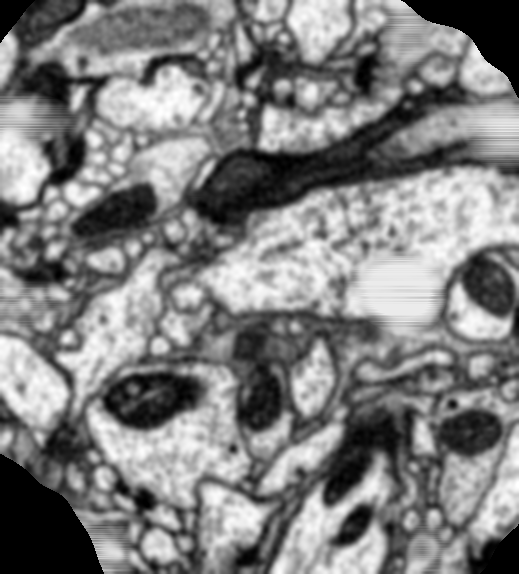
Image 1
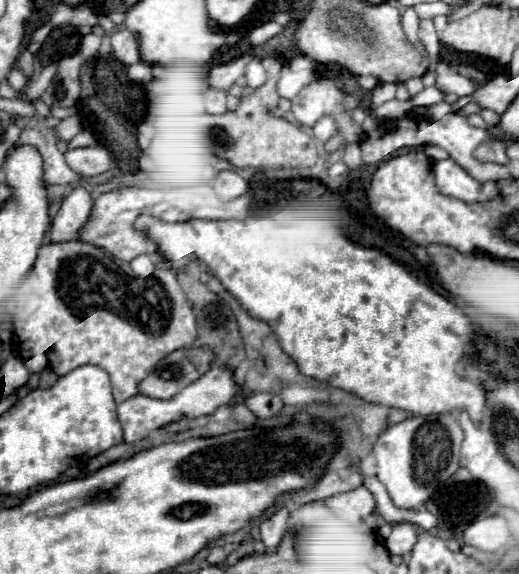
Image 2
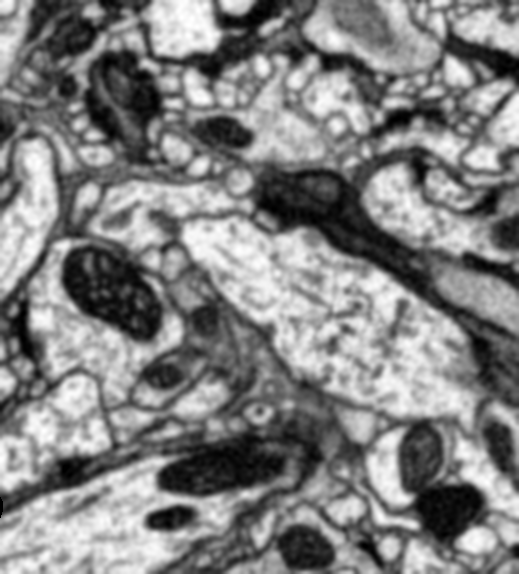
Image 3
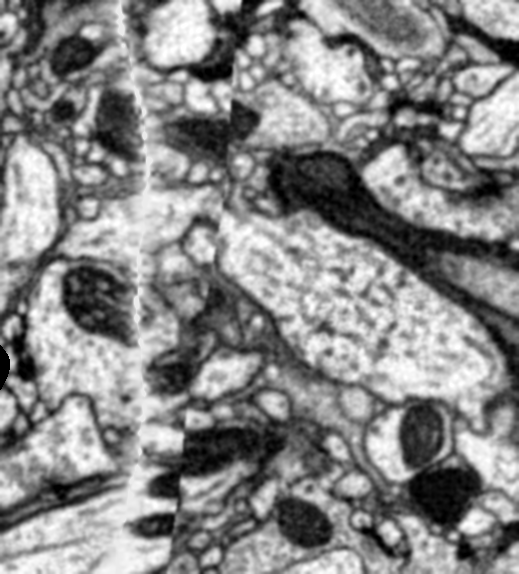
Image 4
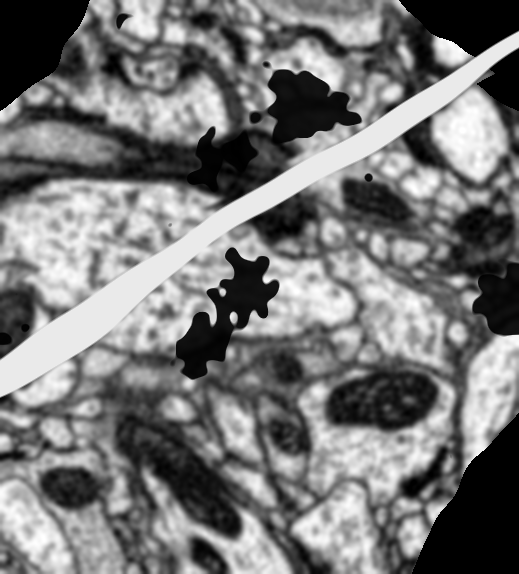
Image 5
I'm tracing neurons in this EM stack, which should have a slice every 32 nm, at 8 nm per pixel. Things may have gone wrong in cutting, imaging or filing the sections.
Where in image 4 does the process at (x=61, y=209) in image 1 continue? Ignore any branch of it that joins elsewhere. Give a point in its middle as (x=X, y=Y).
(x=173, y=93)

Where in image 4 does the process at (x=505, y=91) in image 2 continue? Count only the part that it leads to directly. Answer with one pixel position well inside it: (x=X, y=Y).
(x=476, y=81)

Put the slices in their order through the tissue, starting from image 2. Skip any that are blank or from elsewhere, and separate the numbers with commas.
2, 3, 5, 4, 1

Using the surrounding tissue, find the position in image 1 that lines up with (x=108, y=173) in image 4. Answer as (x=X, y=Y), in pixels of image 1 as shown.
(x=59, y=304)

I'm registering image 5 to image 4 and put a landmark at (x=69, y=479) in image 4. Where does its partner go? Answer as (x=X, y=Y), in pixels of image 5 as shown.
(x=318, y=560)

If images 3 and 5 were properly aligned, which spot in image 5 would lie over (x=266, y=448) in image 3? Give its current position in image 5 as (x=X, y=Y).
(x=160, y=434)

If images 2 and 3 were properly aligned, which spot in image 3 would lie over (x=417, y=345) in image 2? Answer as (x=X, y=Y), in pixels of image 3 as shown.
(x=407, y=351)

